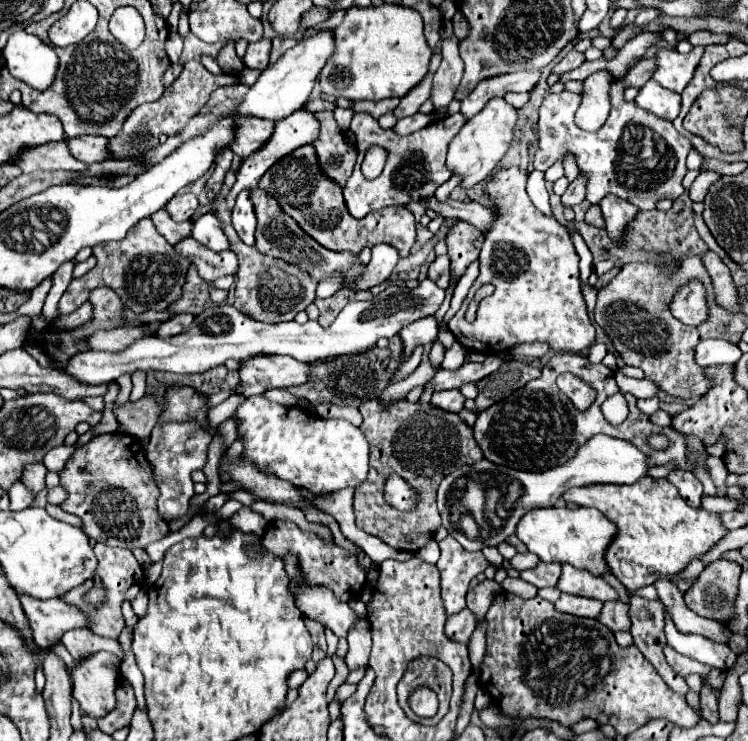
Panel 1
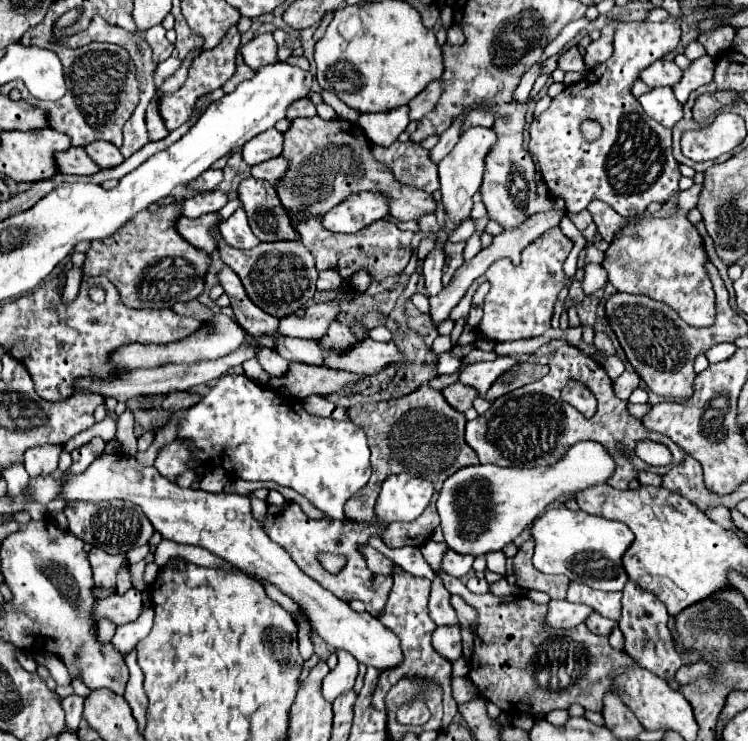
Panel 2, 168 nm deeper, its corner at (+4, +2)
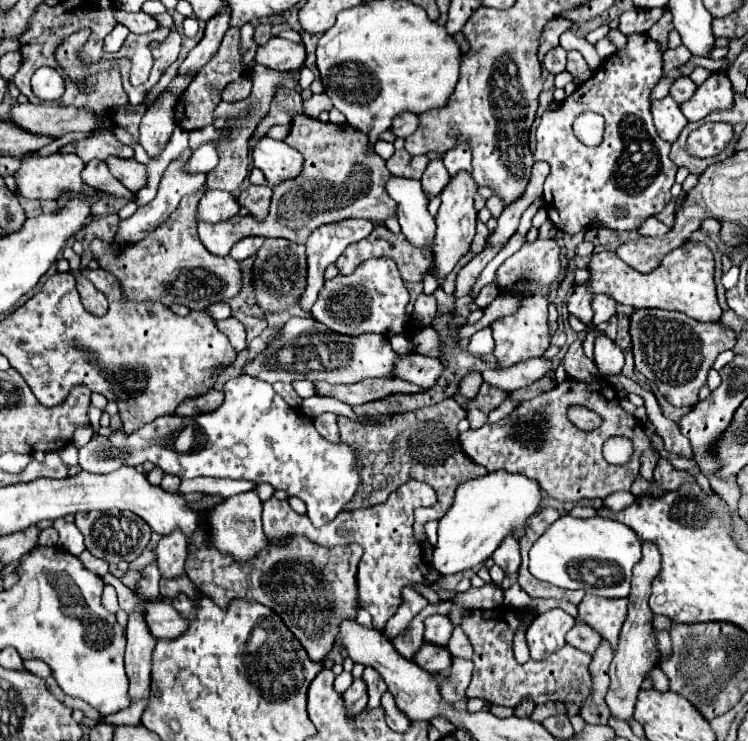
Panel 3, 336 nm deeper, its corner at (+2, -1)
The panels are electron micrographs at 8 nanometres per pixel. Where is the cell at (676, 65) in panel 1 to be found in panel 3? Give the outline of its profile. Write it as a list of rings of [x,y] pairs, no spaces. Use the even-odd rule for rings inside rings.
[[[712,73],[702,85],[696,87],[696,93],[680,105],[680,111],[688,121],[698,121],[716,109],[726,109],[732,103],[732,85],[726,73]]]

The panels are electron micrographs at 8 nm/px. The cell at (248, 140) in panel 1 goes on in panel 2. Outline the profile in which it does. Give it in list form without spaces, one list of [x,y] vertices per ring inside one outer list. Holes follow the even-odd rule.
[[[270,128],[268,132],[262,132],[260,136],[252,138],[242,146],[242,158],[248,166],[256,166],[270,158],[280,156],[282,150],[284,150],[282,134],[276,128]]]

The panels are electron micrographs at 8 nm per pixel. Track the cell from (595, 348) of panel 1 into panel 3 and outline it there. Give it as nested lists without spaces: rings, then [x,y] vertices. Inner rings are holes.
[[[684,241],[680,247],[672,249],[660,265],[650,273],[640,273],[626,265],[614,251],[594,253],[588,265],[592,279],[588,285],[576,285],[574,295],[568,299],[568,311],[578,317],[584,325],[592,323],[592,307],[590,299],[596,293],[606,293],[618,304],[628,307],[658,307],[658,309],[674,309],[682,311],[696,321],[718,321],[722,309],[716,297],[716,283],[714,283],[714,257],[712,251],[696,241]]]

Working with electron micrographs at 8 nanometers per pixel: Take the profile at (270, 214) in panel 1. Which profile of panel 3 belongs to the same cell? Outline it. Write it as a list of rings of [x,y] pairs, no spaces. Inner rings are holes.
[[[248,185],[246,189],[242,189],[238,203],[246,207],[256,221],[264,221],[270,209],[270,197],[272,197],[272,189],[268,185],[260,185],[260,187]]]

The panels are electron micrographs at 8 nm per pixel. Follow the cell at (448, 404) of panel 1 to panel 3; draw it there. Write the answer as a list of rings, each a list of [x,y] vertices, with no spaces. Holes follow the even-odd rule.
[[[482,383],[478,395],[474,399],[466,401],[466,413],[472,429],[478,429],[486,423],[488,413],[498,407],[506,399],[506,391],[498,391],[496,387],[488,387],[488,383]]]

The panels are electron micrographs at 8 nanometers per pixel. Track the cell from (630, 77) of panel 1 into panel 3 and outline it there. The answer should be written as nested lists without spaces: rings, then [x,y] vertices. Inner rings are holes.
[[[678,77],[672,87],[670,87],[670,97],[676,101],[676,103],[684,103],[686,99],[690,99],[690,95],[694,93],[694,83],[688,79],[688,77]]]

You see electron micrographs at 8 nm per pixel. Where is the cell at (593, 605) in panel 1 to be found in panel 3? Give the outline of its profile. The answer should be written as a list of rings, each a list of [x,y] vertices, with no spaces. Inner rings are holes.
[[[552,609],[536,615],[526,629],[526,641],[532,659],[546,659],[566,643],[566,633],[576,625],[576,617],[564,609]]]

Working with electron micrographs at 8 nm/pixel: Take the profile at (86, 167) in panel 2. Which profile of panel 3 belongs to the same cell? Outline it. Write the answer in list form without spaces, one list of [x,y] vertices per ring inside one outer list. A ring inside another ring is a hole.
[[[92,159],[86,163],[86,167],[82,169],[82,179],[88,187],[96,187],[108,195],[114,197],[132,197],[132,191],[128,191],[106,167],[104,161]]]

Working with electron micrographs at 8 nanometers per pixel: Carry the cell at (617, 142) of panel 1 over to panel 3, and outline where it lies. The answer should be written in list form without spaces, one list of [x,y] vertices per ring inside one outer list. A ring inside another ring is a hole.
[[[632,33],[628,35],[626,47],[618,49],[614,55],[604,59],[604,65],[588,81],[580,83],[580,87],[570,97],[566,97],[562,105],[558,105],[558,109],[544,111],[540,125],[536,129],[534,159],[546,161],[550,165],[550,175],[544,181],[542,199],[544,199],[544,207],[548,211],[550,221],[560,231],[574,235],[590,227],[594,215],[608,229],[616,229],[616,231],[638,229],[644,219],[658,215],[666,207],[666,203],[672,199],[670,187],[674,185],[678,167],[668,157],[670,143],[658,137],[652,123],[652,115],[650,115],[650,91],[662,77],[662,57],[664,57],[664,51],[654,39],[650,39],[648,33]],[[584,111],[596,111],[606,119],[604,139],[596,147],[586,147],[582,141],[576,139],[572,131],[574,119]]]

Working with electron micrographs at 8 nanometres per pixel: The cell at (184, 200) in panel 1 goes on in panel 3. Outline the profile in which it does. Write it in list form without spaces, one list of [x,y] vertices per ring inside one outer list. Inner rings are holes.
[[[210,189],[202,195],[200,203],[198,203],[198,221],[208,221],[208,223],[218,223],[218,221],[226,221],[230,217],[234,217],[238,213],[238,201],[226,193],[226,191],[218,191],[218,189]]]

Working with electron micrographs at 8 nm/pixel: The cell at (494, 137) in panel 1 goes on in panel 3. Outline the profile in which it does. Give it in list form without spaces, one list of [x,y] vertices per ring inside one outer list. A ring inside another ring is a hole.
[[[458,171],[450,177],[448,185],[442,189],[440,199],[442,205],[436,215],[436,243],[434,243],[434,263],[438,263],[438,271],[442,271],[442,279],[454,269],[458,259],[468,251],[474,233],[476,233],[476,209],[474,209],[474,195],[478,191],[478,185],[474,183],[474,177],[468,171]]]

